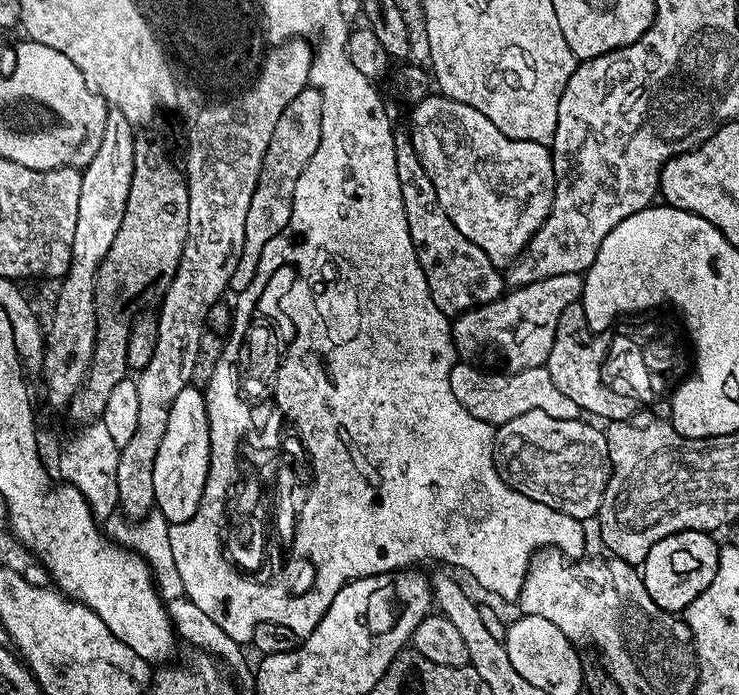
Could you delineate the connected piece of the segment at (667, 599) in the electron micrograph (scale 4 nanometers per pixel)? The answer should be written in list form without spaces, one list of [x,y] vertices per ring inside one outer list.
[[[676,532],[658,541],[646,554],[642,575],[644,585],[655,604],[663,606],[668,612],[683,613],[684,609],[714,582],[718,570],[720,544],[712,541],[713,537],[706,532]]]

